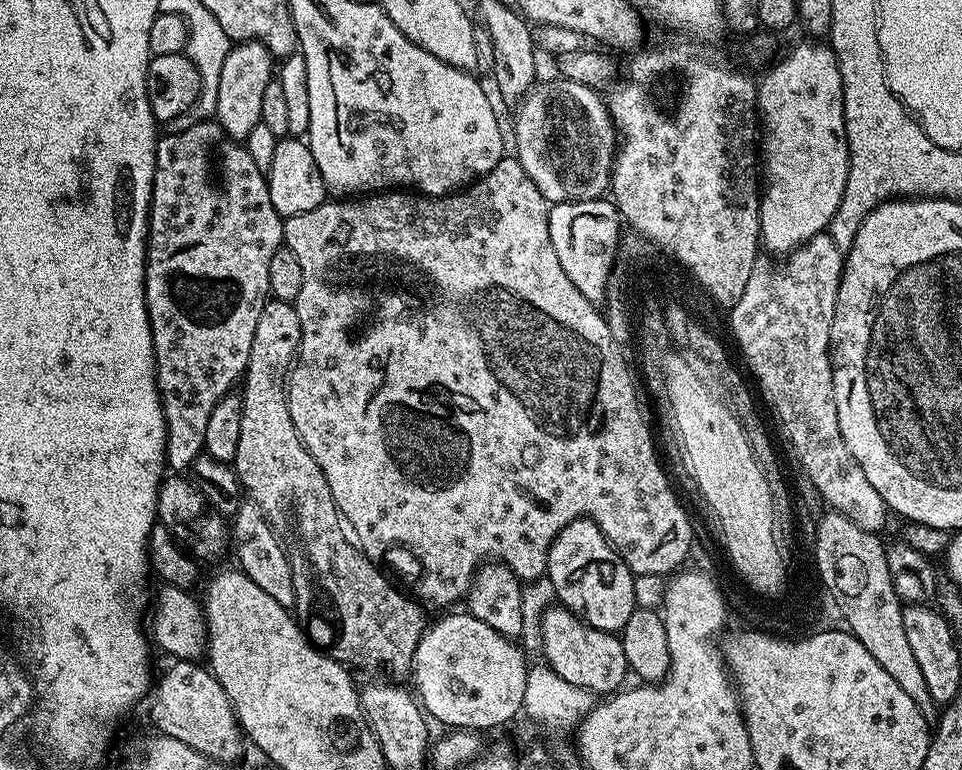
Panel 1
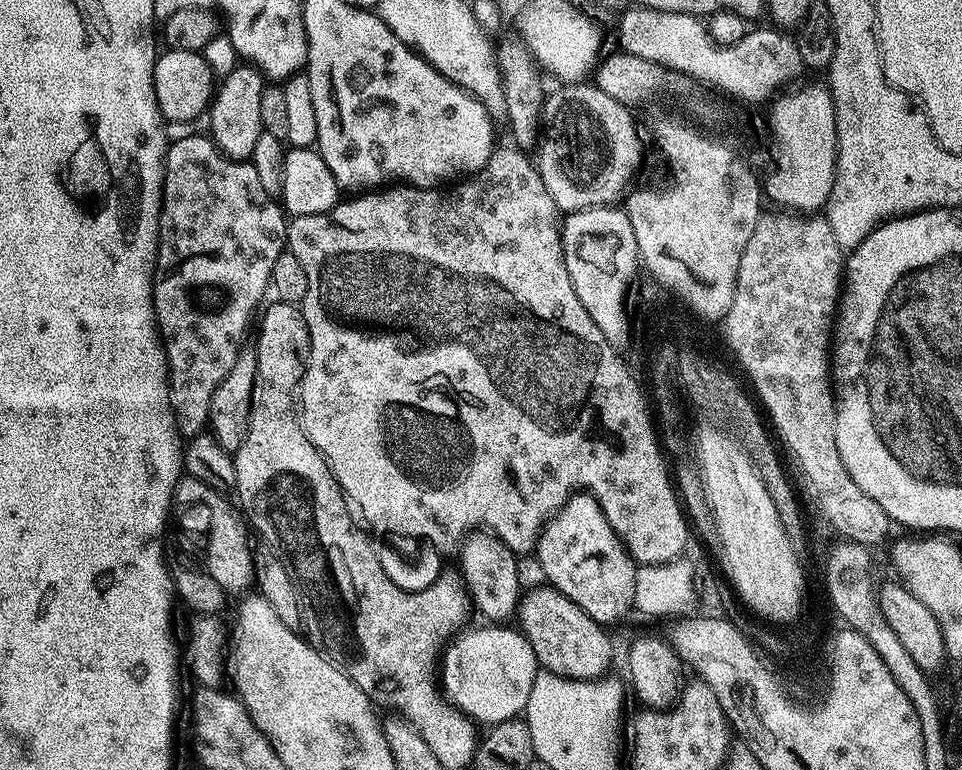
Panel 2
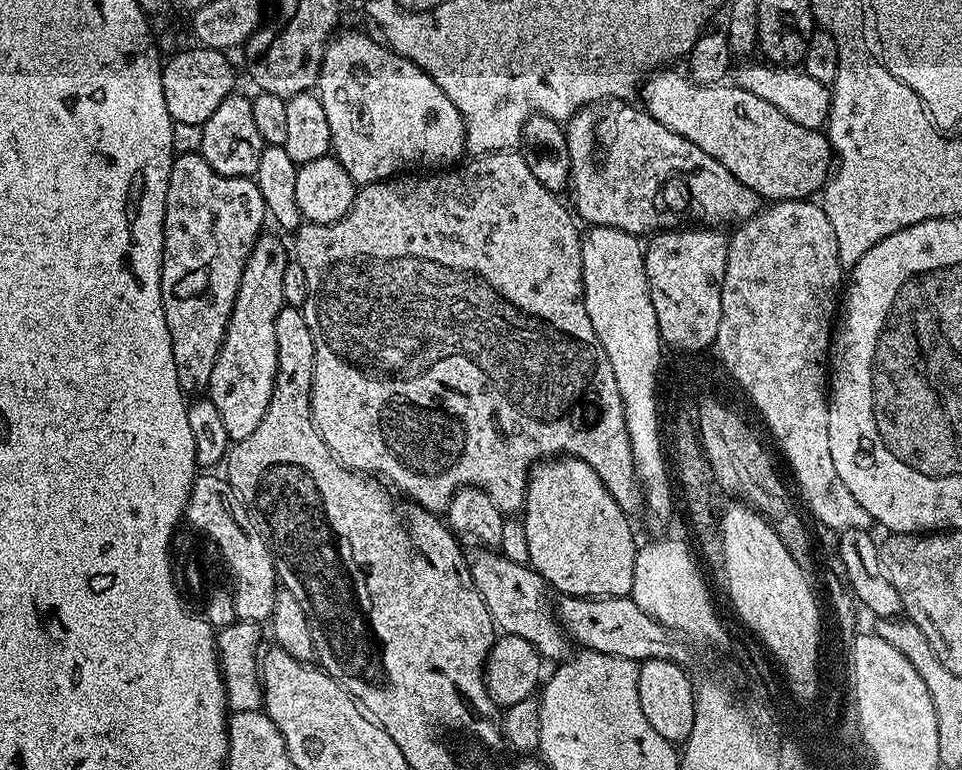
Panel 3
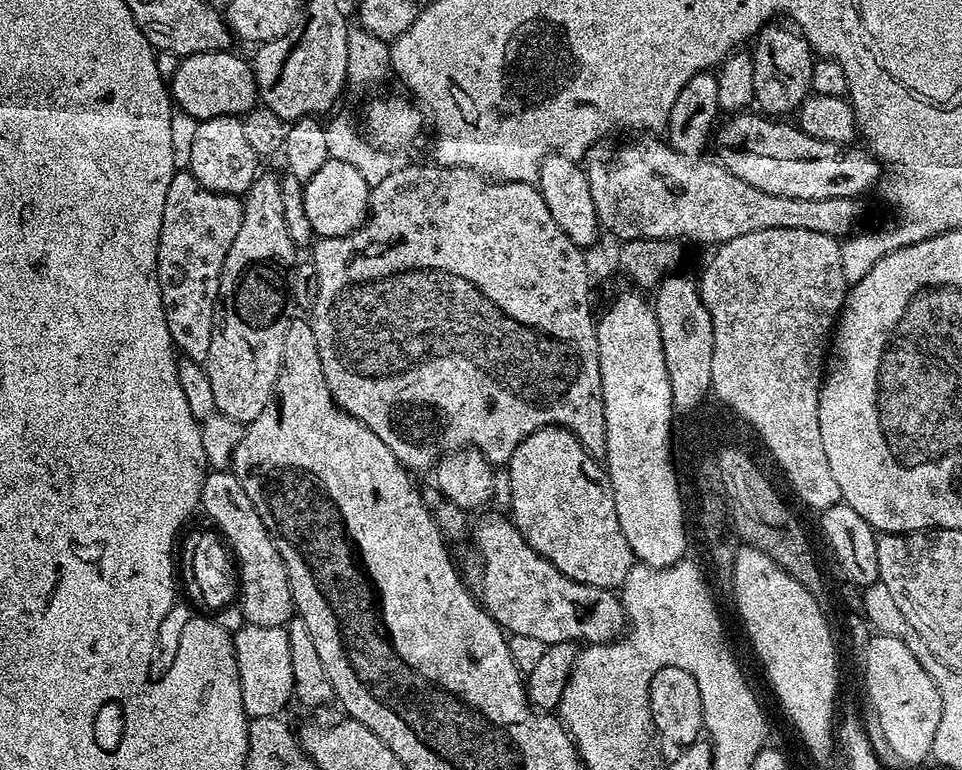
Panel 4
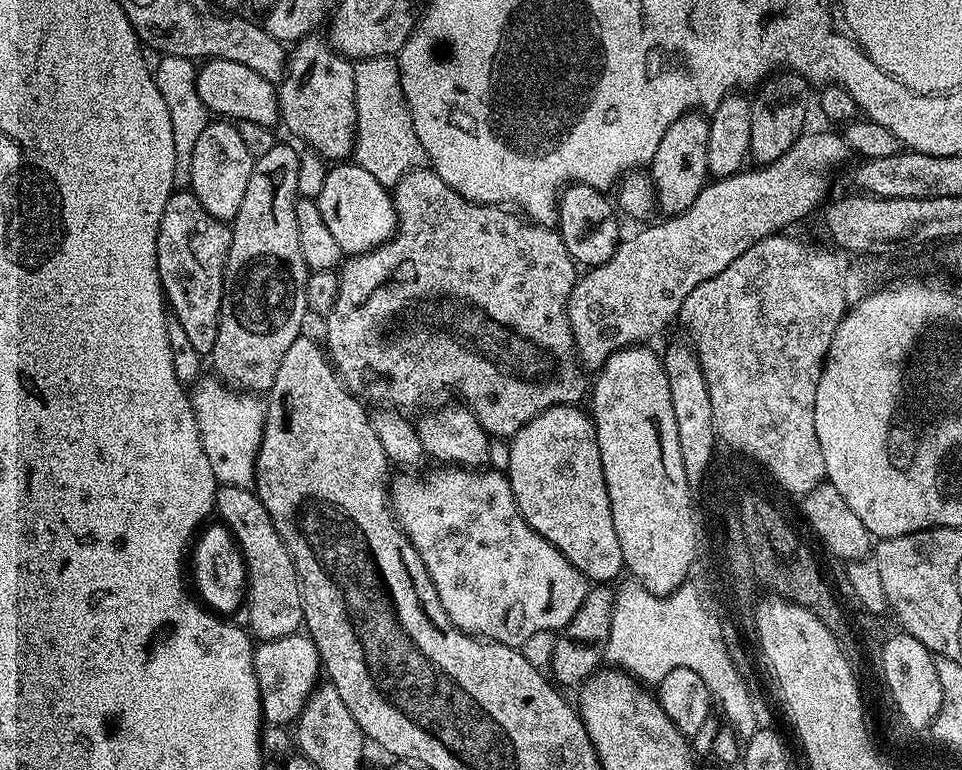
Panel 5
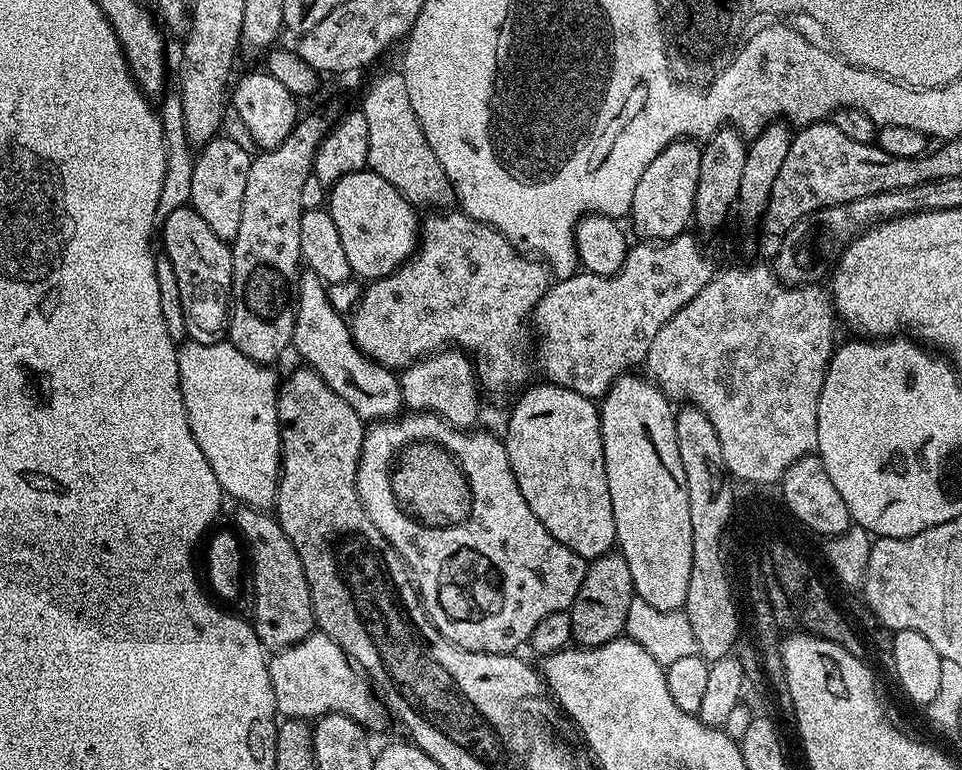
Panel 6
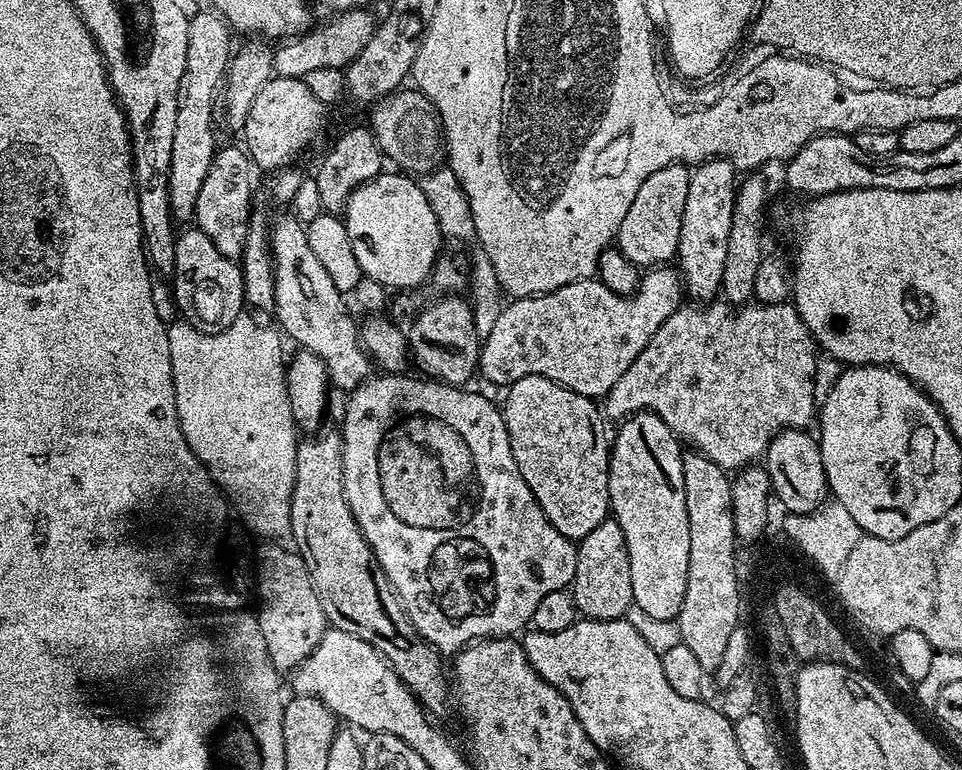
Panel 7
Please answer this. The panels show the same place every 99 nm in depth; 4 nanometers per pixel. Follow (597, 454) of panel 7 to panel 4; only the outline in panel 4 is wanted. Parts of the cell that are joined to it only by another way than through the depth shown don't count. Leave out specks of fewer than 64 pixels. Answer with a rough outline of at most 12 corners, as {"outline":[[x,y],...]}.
{"outline":[[574,433],[508,460],[511,515],[566,578],[619,589],[634,557],[605,465]]}

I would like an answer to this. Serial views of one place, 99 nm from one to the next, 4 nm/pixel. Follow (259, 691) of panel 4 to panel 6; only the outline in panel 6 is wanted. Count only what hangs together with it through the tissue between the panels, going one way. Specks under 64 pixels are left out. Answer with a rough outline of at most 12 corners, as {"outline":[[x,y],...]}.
{"outline":[[313,630],[269,659],[281,717],[390,724],[368,677]]}

